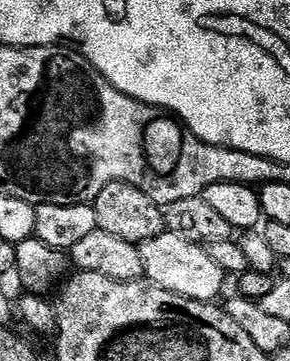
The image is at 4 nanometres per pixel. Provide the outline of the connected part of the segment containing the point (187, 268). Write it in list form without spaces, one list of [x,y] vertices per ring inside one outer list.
[[[165,230],[159,237],[151,237],[151,241],[140,244],[140,248],[144,278],[154,287],[162,287],[171,293],[204,303],[214,302],[218,298],[216,295],[225,287],[225,271],[211,261],[208,250],[195,241],[187,241],[187,237],[179,237],[179,233]]]

